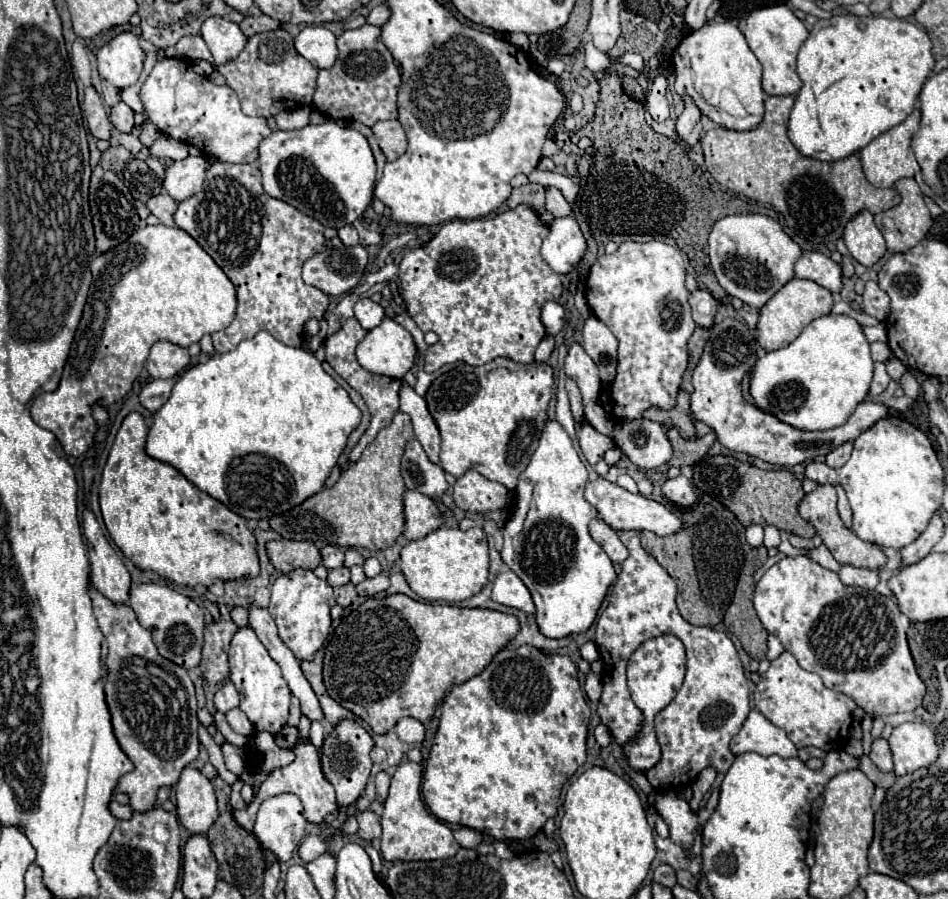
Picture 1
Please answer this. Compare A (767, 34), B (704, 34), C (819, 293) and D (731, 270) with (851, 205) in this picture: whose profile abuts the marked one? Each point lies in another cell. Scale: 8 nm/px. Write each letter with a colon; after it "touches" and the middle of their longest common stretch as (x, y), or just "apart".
A: touches (781, 95)
B: touches (747, 129)
C: apart
D: touches (787, 230)

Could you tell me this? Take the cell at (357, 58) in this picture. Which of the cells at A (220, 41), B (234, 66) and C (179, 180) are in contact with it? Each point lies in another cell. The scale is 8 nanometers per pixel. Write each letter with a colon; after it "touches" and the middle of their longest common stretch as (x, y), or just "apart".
A: apart
B: touches (315, 87)
C: apart

